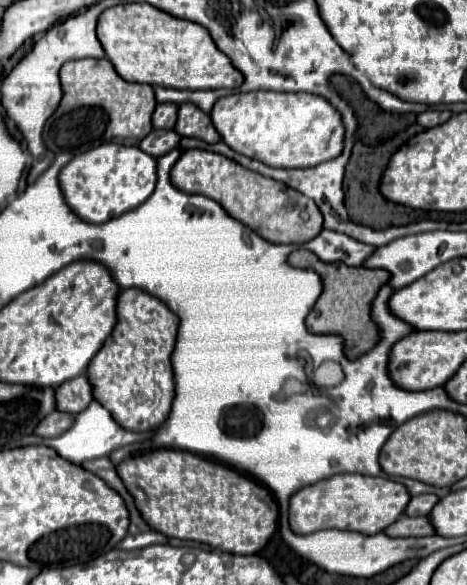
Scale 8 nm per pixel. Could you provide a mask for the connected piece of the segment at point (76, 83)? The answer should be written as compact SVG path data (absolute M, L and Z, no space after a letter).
M81 58L65 62L61 68L63 100L57 112L45 124L45 144L55 154L87 152L103 142L121 140L139 144L151 130L151 114L157 106L153 86L123 80L107 58Z

